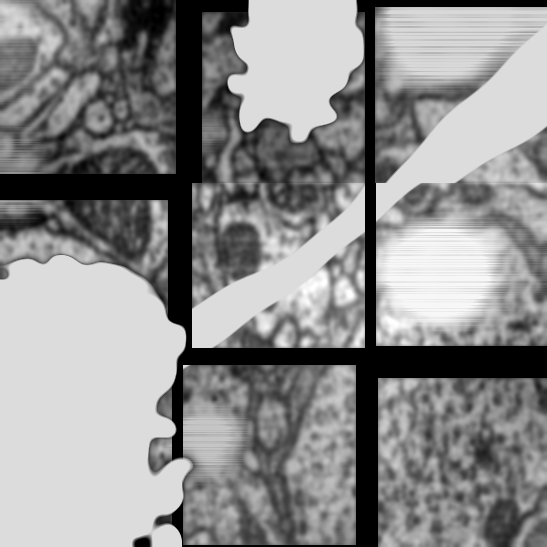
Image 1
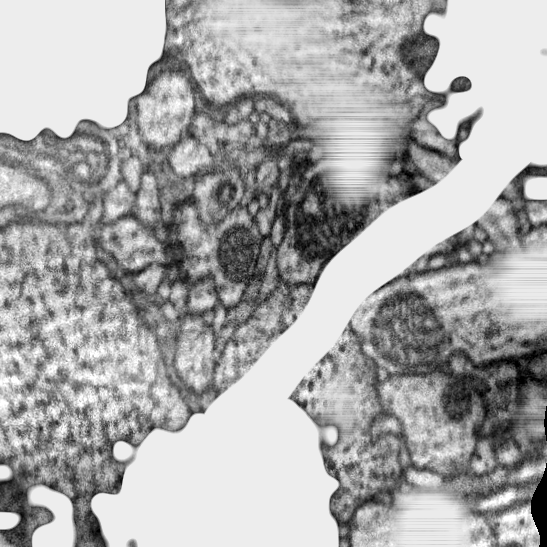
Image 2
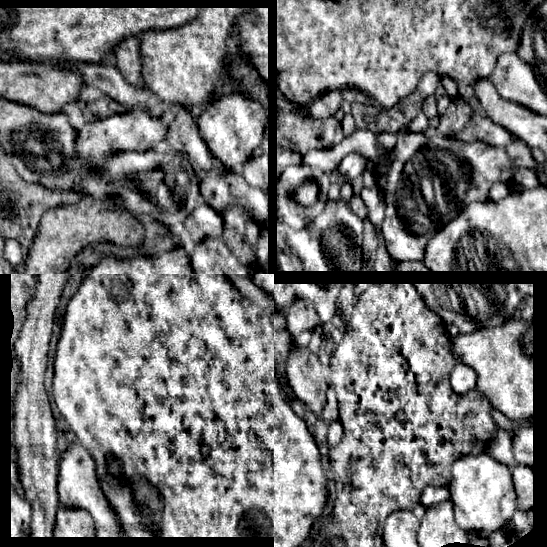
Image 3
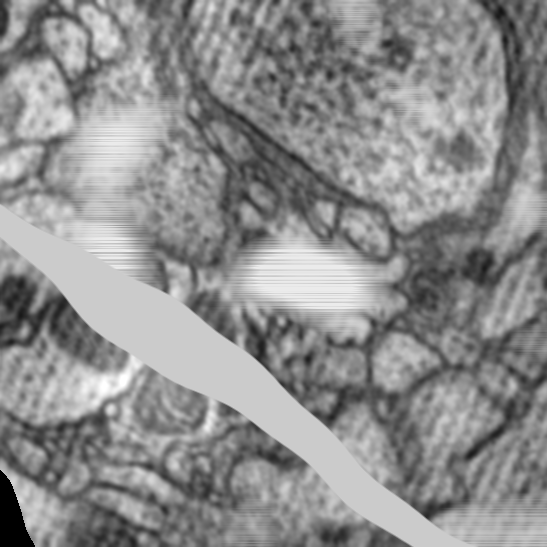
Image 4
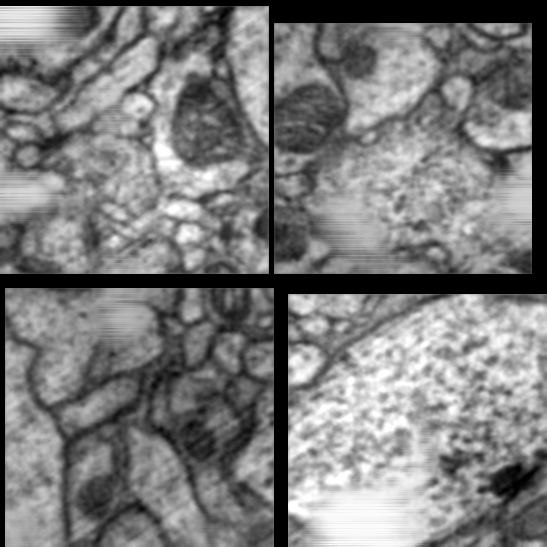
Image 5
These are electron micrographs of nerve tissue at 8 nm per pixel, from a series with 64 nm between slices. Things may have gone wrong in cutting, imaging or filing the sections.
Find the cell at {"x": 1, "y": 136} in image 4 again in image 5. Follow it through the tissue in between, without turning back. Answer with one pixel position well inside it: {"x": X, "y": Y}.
{"x": 472, "y": 59}

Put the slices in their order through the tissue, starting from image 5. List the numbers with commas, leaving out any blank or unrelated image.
5, 1, 4, 3, 2

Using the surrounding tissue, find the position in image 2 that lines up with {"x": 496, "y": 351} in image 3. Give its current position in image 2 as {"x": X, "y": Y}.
{"x": 418, "y": 402}

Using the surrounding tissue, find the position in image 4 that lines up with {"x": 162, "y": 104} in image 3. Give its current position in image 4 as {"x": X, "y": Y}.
{"x": 474, "y": 362}

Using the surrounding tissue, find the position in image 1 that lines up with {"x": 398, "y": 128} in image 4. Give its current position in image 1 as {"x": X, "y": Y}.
{"x": 451, "y": 336}

